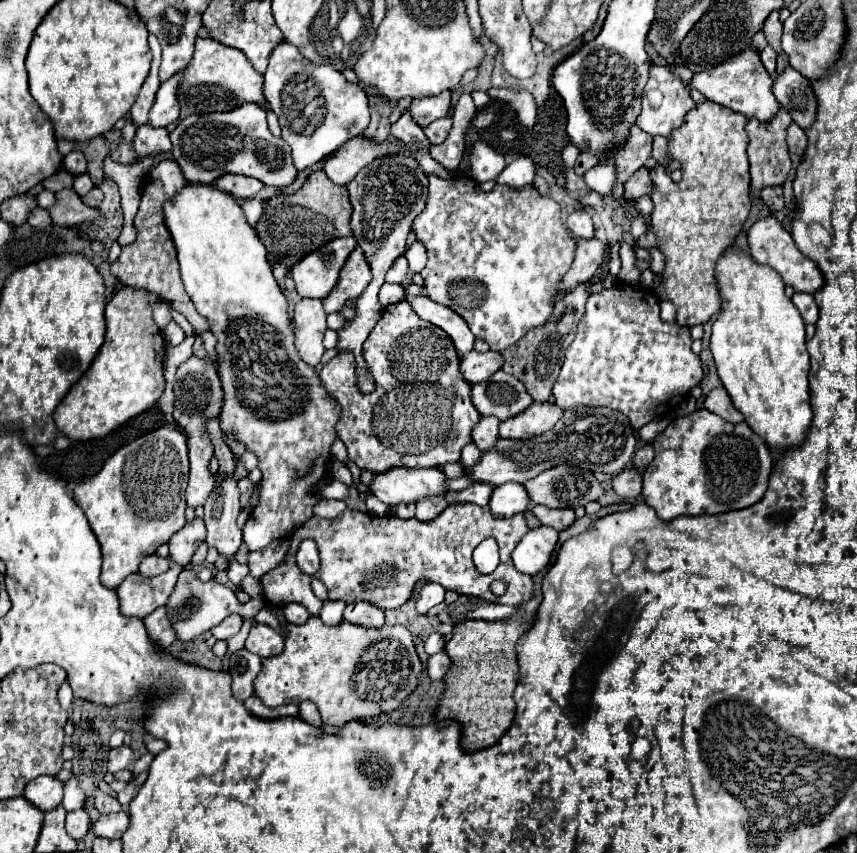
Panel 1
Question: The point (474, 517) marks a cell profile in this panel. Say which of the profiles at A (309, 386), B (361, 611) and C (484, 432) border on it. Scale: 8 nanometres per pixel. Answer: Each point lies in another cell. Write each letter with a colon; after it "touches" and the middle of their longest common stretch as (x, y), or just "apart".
A: touches (301, 525)
B: touches (368, 603)
C: apart

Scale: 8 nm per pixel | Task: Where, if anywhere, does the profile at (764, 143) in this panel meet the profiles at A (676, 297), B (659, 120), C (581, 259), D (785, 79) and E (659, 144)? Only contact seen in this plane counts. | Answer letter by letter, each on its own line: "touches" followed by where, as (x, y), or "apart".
A: touches (747, 153)
B: apart
C: apart
D: touches (788, 113)
E: apart

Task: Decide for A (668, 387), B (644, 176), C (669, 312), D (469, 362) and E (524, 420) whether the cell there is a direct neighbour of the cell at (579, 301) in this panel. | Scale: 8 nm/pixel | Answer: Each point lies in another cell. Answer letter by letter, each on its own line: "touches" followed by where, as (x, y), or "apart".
A: touches (570, 343)
B: apart
C: apart
D: touches (503, 360)
E: touches (541, 402)

